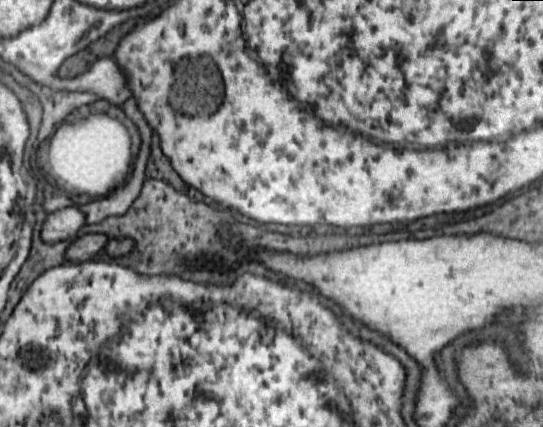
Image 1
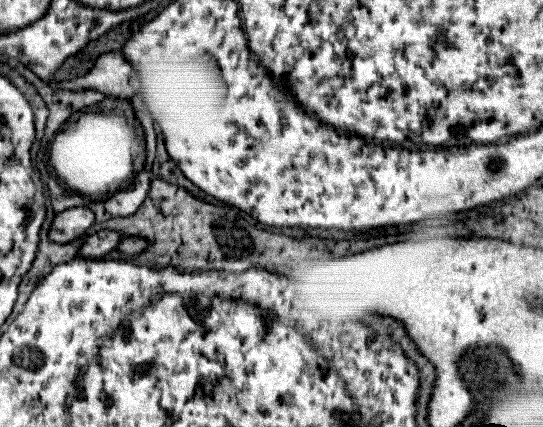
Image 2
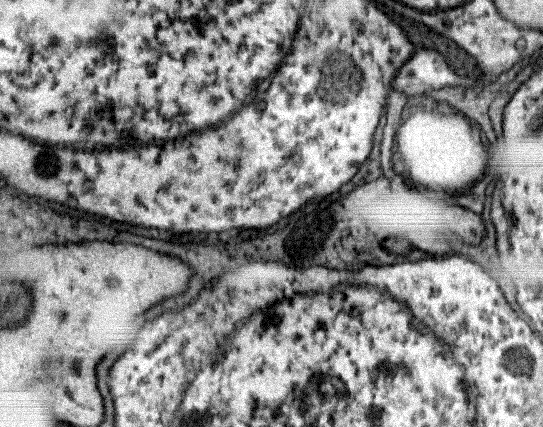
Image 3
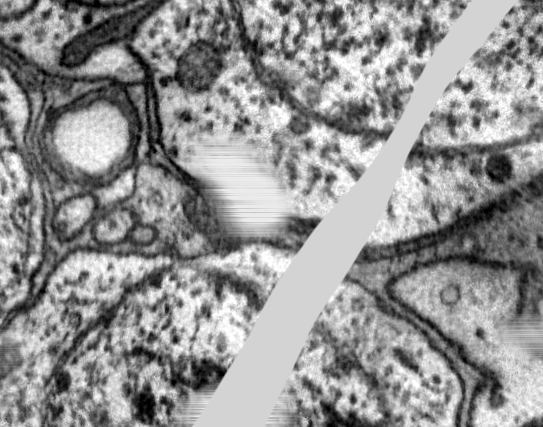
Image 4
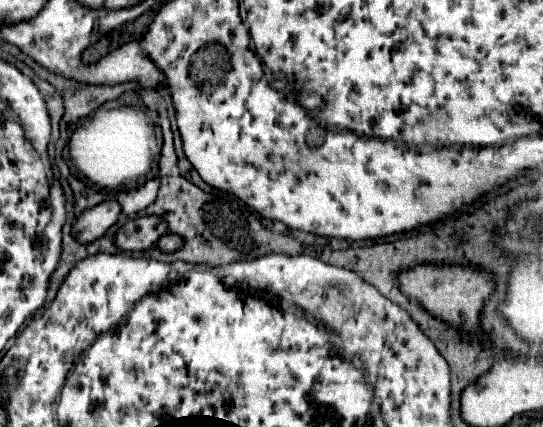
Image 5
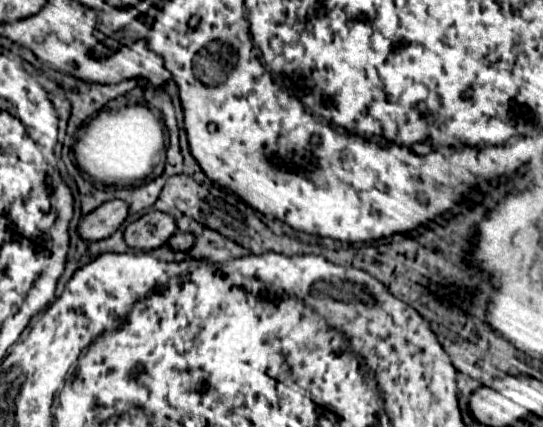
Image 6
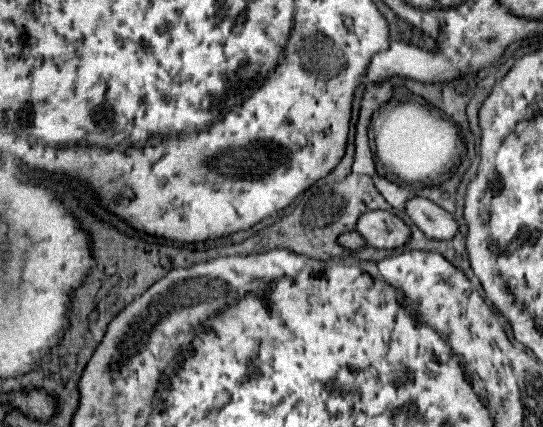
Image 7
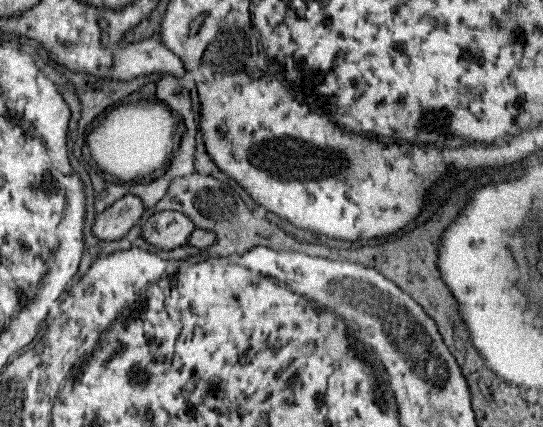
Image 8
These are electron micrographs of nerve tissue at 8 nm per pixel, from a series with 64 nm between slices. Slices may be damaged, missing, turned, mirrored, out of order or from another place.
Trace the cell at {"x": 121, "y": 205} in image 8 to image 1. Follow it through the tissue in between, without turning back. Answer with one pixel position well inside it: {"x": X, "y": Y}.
{"x": 63, "y": 225}

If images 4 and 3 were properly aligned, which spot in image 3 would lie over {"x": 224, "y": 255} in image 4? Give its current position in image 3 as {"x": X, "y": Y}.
{"x": 298, "y": 268}

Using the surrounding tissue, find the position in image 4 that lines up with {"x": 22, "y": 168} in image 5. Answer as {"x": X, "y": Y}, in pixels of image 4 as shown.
{"x": 5, "y": 157}

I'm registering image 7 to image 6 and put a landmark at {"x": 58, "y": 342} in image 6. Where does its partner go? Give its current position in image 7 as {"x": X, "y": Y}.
{"x": 484, "y": 342}

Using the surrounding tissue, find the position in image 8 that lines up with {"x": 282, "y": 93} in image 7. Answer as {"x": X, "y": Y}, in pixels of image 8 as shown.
{"x": 260, "y": 93}

